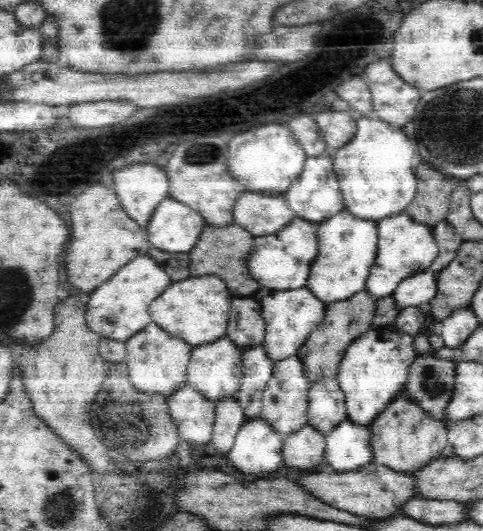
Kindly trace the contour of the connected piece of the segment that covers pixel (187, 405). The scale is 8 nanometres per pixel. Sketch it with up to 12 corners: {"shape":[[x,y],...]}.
{"shape":[[185,380],[166,398],[181,446],[212,439],[216,404]]}

